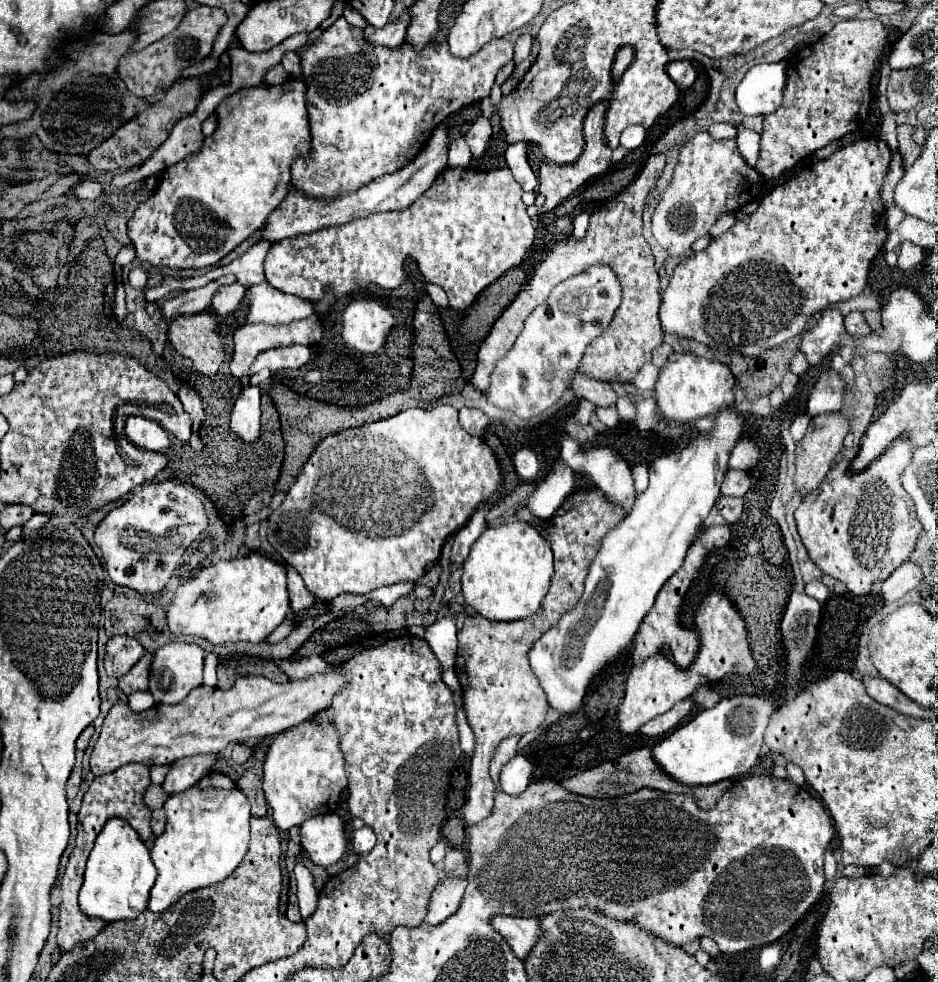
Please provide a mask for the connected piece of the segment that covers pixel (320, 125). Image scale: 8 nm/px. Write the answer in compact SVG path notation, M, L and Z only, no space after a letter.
M339 17L317 41L303 47L299 57L307 85L305 101L311 127L311 153L293 161L291 184L313 199L331 199L345 191L355 191L375 177L401 169L423 149L433 129L447 117L447 113L455 113L473 101L489 97L497 71L513 59L513 43L507 39L493 39L465 59L451 55L447 39L427 43L425 51L415 51L407 43L397 49L369 47L363 31L349 25L345 17Z

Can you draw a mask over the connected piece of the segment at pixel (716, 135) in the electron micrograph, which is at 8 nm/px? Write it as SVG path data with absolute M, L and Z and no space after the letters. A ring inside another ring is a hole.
M713 123L709 125L707 133L713 137L713 139L733 139L737 135L737 129L729 123Z

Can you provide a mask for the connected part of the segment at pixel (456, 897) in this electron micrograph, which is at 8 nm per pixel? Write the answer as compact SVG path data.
M447 879L445 883L437 885L429 901L429 911L425 921L429 925L439 925L447 917L451 917L461 905L465 885L467 885L467 879Z

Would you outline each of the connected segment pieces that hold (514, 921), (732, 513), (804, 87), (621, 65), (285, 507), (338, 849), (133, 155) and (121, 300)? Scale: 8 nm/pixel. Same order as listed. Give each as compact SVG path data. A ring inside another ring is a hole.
M495 915L491 919L491 927L509 943L509 947L519 959L525 959L535 941L539 939L539 919Z
M721 497L721 499L717 501L717 507L719 507L719 513L721 513L725 519L735 519L735 521L739 521L739 517L743 515L745 503L743 503L743 497Z
M839 21L817 43L799 49L787 61L787 85L783 103L775 113L763 117L761 155L755 169L763 179L775 179L797 161L817 149L857 131L871 107L871 77L877 57L885 51L887 29L881 21Z
M623 47L617 53L612 69L613 81L618 81L621 75L625 72L625 69L633 61L633 49L631 47Z
M413 407L391 419L327 435L311 453L283 503L269 515L267 541L303 577L317 601L331 601L341 593L365 595L383 585L423 577L427 567L439 559L445 539L461 529L477 505L501 485L501 471L491 447L461 429L455 407Z
M335 813L311 817L301 825L301 845L309 853L311 861L329 867L337 863L347 849L345 829Z
M185 79L185 81L173 83L171 87L167 87L165 97L161 101L151 103L147 109L139 111L135 115L135 121L127 121L125 125L121 125L117 133L113 133L107 141L103 141L91 153L87 153L87 161L93 165L95 171L125 171L145 163L151 157L151 153L159 149L159 145L169 137L173 123L191 115L201 97L203 97L201 81Z
M119 283L117 285L117 291L115 291L115 317L119 319L119 321L123 321L125 319L125 315L127 315L127 305L125 305L125 289L123 289L123 285Z

